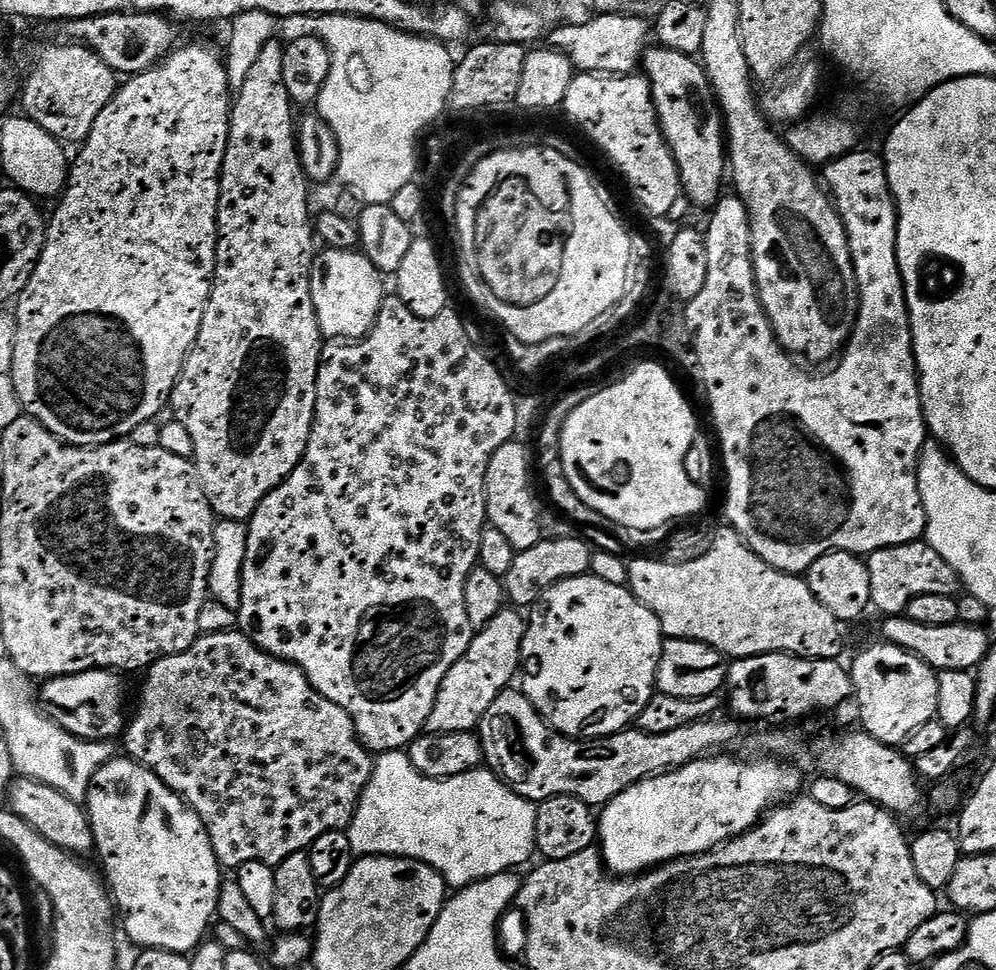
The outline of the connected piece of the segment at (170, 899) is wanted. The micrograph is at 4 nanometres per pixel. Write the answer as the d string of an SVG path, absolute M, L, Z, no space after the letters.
M120 758L110 759L97 770L97 773L94 774L93 780L89 784L88 797L86 799L88 820L92 823L94 842L96 843L94 852L95 855L100 855L101 865L99 864L99 867L102 869L103 879L110 889L110 895L115 907L118 909L119 919L120 916L124 919L125 934L128 935L134 943L140 944L139 947L141 949L157 948L158 950L170 950L171 952L192 954L199 948L205 937L209 935L210 929L217 919L216 907L218 906L218 894L220 893L222 883L222 875L220 876L220 872L222 873L222 865L216 861L214 846L210 842L210 834L206 830L202 818L198 818L196 811L189 808L178 793L166 787L149 768L145 768L142 764L137 764L136 761L131 758L123 759L124 760L120 760Z

